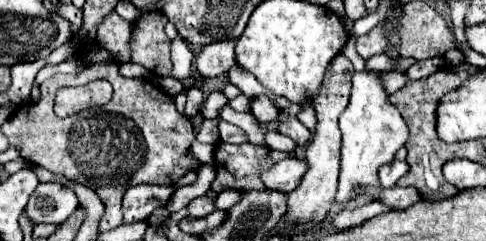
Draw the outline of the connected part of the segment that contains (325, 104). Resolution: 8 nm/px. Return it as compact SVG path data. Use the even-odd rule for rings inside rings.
M338 54L324 74L324 86L320 88L320 94L312 102L312 106L316 110L318 124L316 124L314 136L306 148L308 172L304 174L304 178L296 186L296 190L292 190L288 194L288 220L294 220L296 224L322 222L326 218L330 206L334 204L334 196L336 196L336 188L338 188L338 172L340 172L340 146L342 146L338 116L348 106L348 96L350 96L350 86L352 86L350 76L352 74L354 74L352 62L344 54Z

